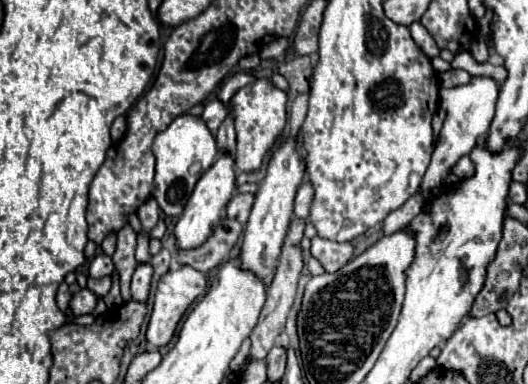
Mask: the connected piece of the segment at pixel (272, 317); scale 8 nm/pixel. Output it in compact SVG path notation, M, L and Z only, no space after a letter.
M297 218L289 226L289 232L287 232L287 238L285 238L285 244L283 244L283 250L281 250L281 258L279 258L279 264L277 264L277 270L275 270L275 278L273 278L269 290L267 290L267 300L265 300L265 306L259 314L259 322L257 322L257 326L253 328L253 334L251 334L251 358L255 358L255 360L265 360L269 350L275 346L275 338L281 334L281 330L285 326L285 318L287 318L287 312L293 304L297 280L299 280L299 274L301 274L301 268L303 268L301 248L297 246L299 240L303 238L303 230L305 230L305 222L297 220Z

